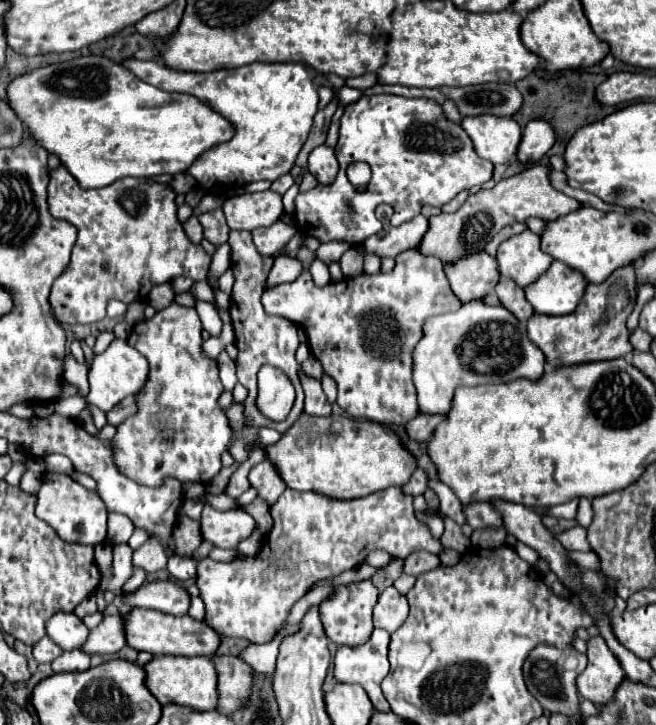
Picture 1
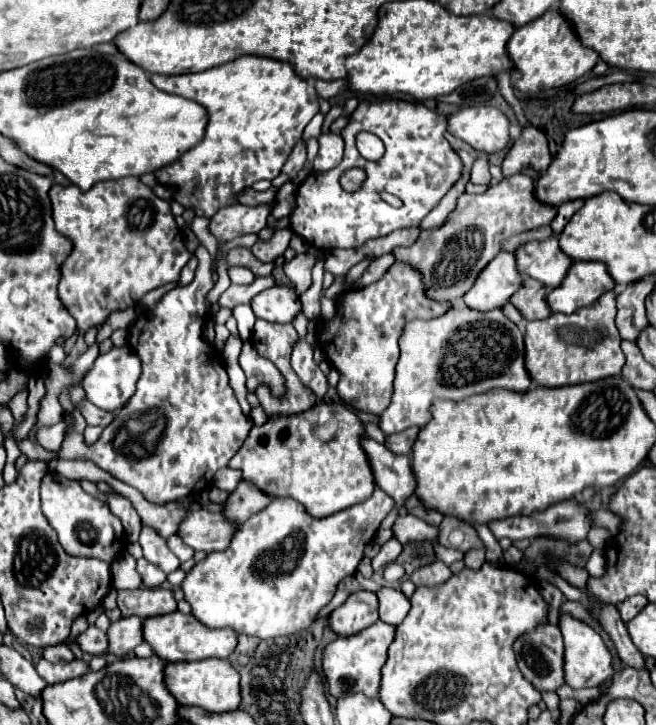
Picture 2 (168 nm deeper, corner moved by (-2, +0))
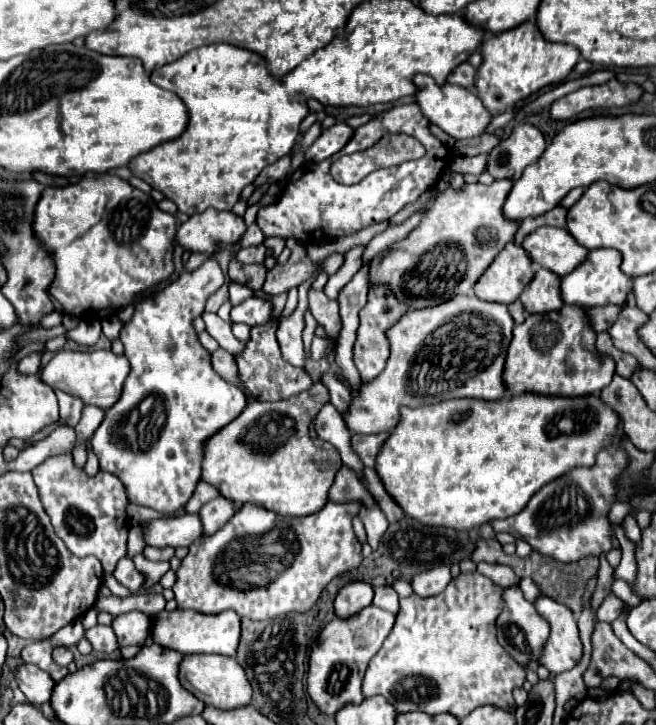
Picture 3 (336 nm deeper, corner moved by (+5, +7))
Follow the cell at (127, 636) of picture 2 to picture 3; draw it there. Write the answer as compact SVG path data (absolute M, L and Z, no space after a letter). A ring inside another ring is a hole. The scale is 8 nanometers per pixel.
M132 611L132 613L120 615L118 619L112 621L112 627L118 637L120 647L124 647L124 645L140 645L142 647L150 641L152 617L148 617L148 623L146 623L146 617L148 615L142 615L140 611Z

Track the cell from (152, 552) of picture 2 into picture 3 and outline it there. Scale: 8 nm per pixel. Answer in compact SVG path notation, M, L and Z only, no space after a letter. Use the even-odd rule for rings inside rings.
M136 555L134 557L134 565L136 569L144 575L144 589L150 589L152 585L156 585L160 581L160 577L170 569L170 563L154 563L144 559L144 555Z

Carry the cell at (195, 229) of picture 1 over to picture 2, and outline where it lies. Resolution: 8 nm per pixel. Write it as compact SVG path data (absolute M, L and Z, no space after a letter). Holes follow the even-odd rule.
M197 246L195 258L199 260L195 280L187 286L175 286L173 290L169 290L155 308L147 310L131 324L129 344L135 350L135 354L141 358L143 374L137 382L137 392L115 414L115 420L103 430L101 438L95 444L87 444L79 432L67 434L59 454L49 454L31 440L19 440L17 446L21 454L29 456L29 460L47 460L47 462L53 458L91 460L103 470L107 470L111 476L115 476L117 480L137 488L149 502L155 504L165 504L169 500L197 492L197 488L213 480L219 468L227 466L229 458L241 448L253 424L239 408L239 402L229 384L229 376L221 362L221 352L213 344L203 340L203 326L205 326L203 314L207 314L205 296L213 288L211 256L203 246ZM149 420L167 420L167 426L159 436L155 450L153 450L153 438L149 436Z

